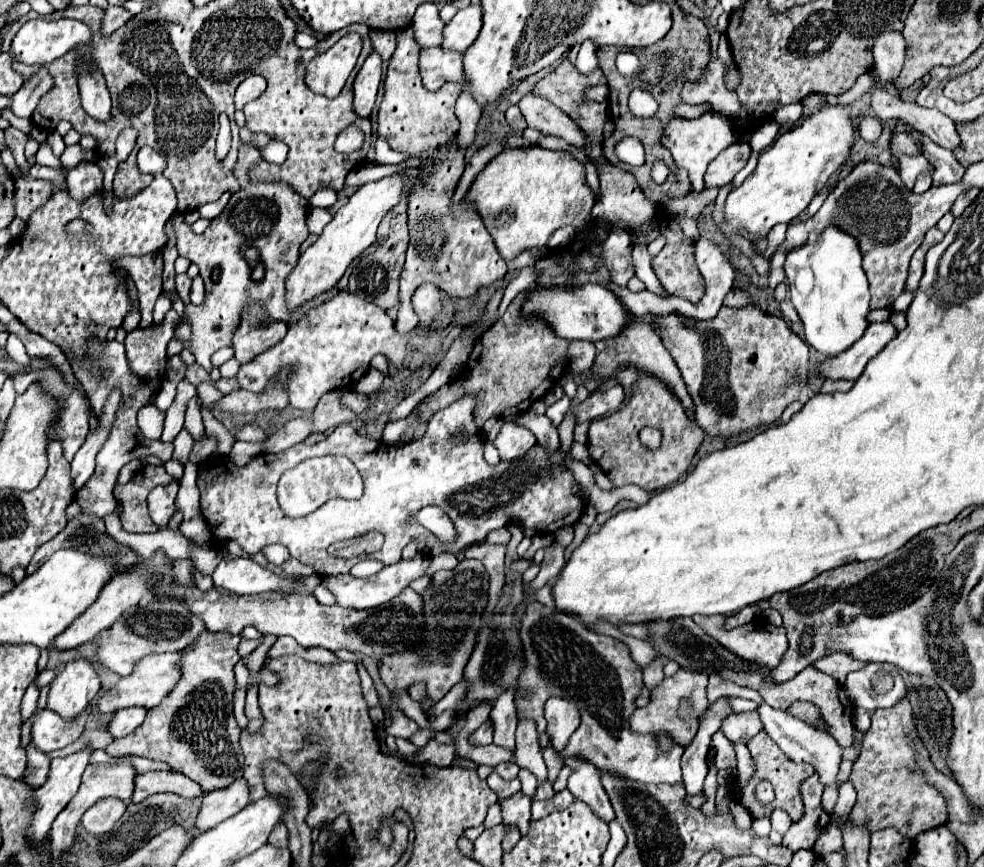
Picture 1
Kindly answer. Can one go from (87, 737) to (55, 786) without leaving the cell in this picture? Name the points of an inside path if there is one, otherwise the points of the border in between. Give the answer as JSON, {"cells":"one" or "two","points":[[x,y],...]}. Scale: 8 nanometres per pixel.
{"cells":"two","points":[[51,761],[54,758],[70,756],[70,754],[82,750],[88,744],[95,750]]}

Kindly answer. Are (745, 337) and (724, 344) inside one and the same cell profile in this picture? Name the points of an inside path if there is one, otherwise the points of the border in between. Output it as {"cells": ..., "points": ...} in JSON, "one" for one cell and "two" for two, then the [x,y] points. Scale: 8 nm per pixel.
{"cells":"one","points":[[735,342]]}

